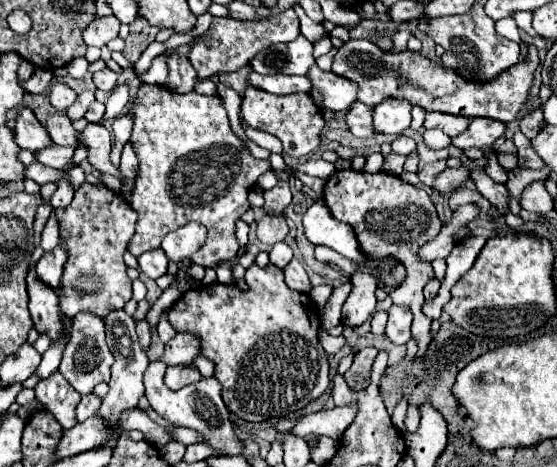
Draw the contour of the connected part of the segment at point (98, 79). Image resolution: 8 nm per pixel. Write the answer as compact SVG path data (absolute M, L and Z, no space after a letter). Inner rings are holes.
M111 69L97 71L97 73L93 73L93 83L101 91L113 91L117 87L117 73L113 73Z

